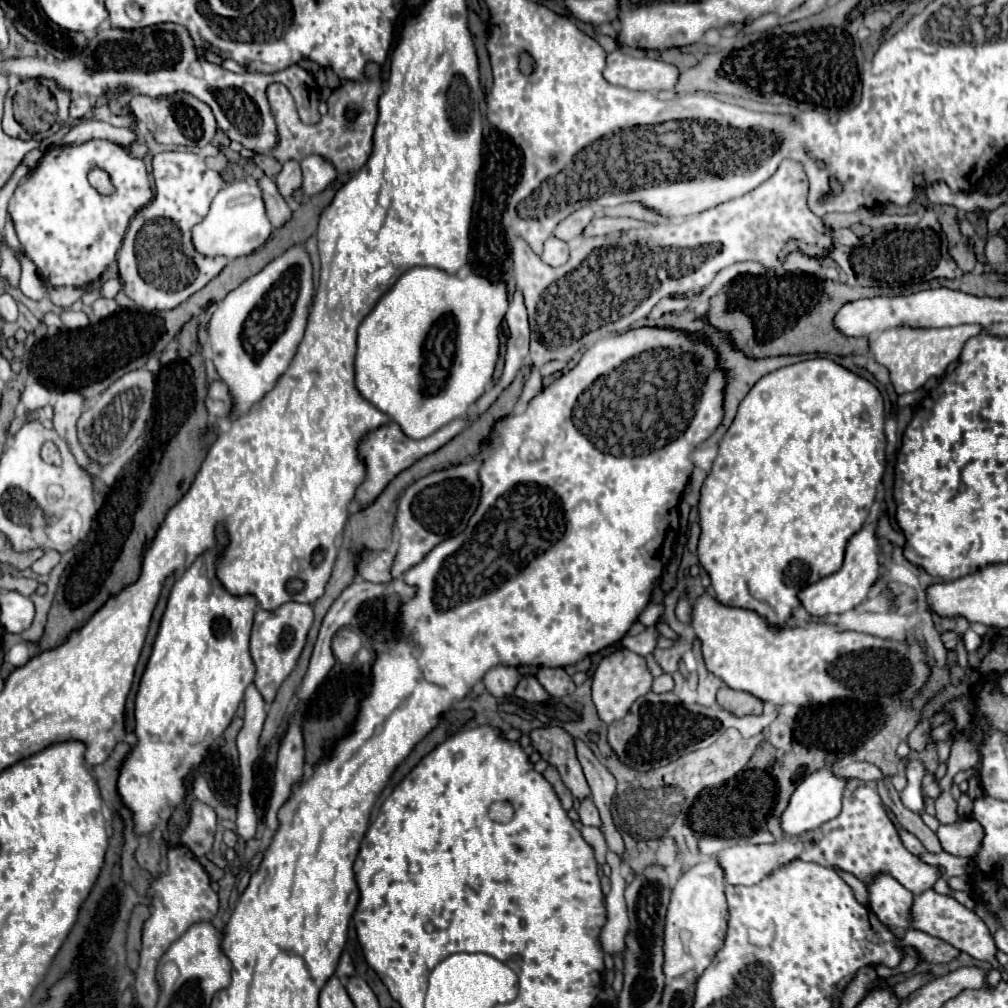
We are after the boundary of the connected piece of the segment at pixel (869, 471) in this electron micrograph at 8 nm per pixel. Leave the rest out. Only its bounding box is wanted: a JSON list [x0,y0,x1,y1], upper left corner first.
[698,358,887,624]

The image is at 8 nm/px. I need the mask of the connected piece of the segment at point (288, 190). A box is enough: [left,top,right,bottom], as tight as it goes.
[276,160,302,198]

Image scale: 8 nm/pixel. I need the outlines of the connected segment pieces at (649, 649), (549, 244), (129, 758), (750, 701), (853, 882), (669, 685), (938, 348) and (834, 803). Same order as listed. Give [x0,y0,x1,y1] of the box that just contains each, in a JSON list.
[[624,626,660,656],[542,236,568,266],[116,528,256,836],[716,686,762,718],[842,872,868,906],[652,674,674,694],[870,324,982,394],[780,766,846,836]]

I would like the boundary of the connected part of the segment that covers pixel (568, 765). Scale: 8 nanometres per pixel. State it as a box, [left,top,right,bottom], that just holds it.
[530,726,590,800]

